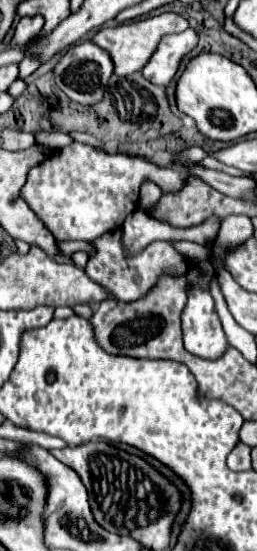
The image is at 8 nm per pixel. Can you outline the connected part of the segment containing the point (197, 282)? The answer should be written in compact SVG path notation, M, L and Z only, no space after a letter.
M198 261L192 271L188 271L188 281L192 283L192 291L188 295L186 309L182 313L182 331L184 331L184 347L204 359L218 359L228 348L228 341L220 319L214 311L214 301L208 293L208 281L212 277L212 265L206 261Z

